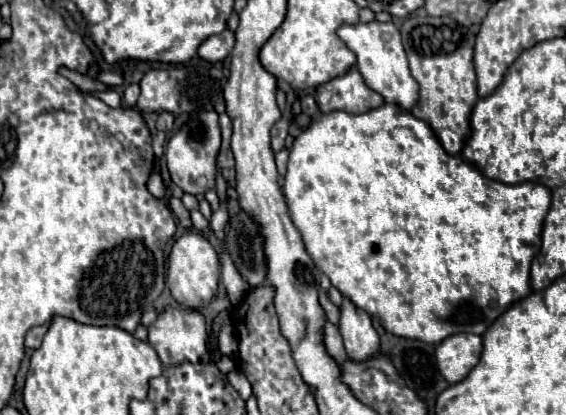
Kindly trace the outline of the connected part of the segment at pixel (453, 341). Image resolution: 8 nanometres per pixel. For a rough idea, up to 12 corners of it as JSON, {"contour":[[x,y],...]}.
{"contour":[[457,333],[437,345],[435,358],[453,385],[479,363],[481,337]]}

